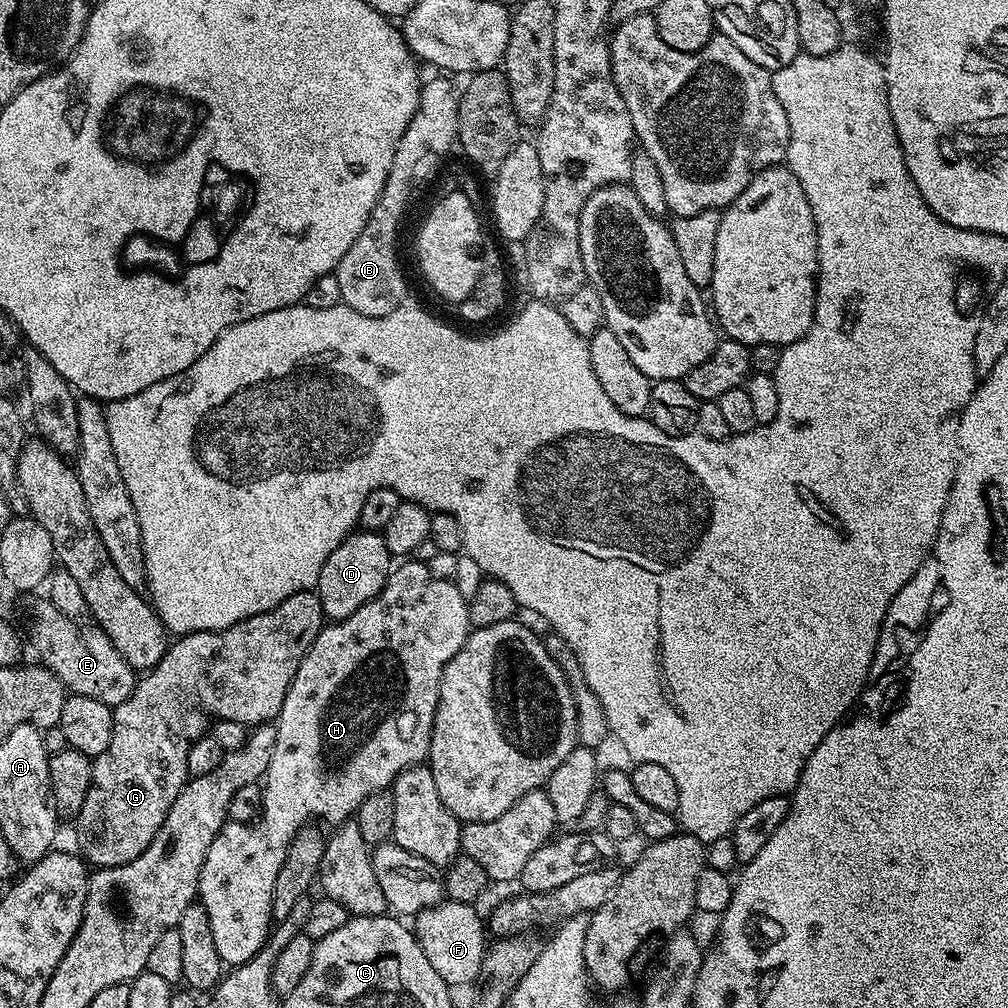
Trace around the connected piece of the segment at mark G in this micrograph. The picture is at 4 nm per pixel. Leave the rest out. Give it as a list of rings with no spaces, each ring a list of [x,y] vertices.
[[[315,591],[295,592],[290,594],[290,598],[286,598],[286,602],[278,602],[278,606],[274,606],[274,610],[266,610],[262,614],[254,614],[226,630],[191,632],[188,636],[173,639],[169,643],[168,653],[151,670],[145,671],[137,679],[136,689],[132,691],[130,698],[126,698],[126,702],[122,702],[117,708],[112,710],[114,734],[110,734],[110,746],[106,746],[106,750],[102,750],[102,754],[98,754],[92,760],[90,790],[86,794],[86,802],[82,802],[82,810],[77,814],[74,821],[76,840],[80,843],[81,850],[79,849],[79,851],[82,853],[83,859],[96,868],[109,868],[110,866],[122,866],[126,862],[138,858],[138,854],[142,854],[142,850],[146,850],[146,846],[150,846],[154,834],[158,834],[158,830],[162,826],[170,806],[174,806],[174,798],[178,798],[178,794],[182,794],[184,785],[190,779],[186,770],[186,758],[190,754],[190,746],[194,746],[194,742],[198,737],[205,735],[206,729],[210,724],[208,716],[212,716],[211,718],[216,720],[238,722],[245,726],[255,726],[275,721],[282,710],[282,702],[290,690],[290,682],[294,682],[294,674],[298,674],[298,666],[302,666],[306,654],[312,648],[314,638],[318,638],[318,634],[325,623],[326,617],[322,610],[322,602]]]

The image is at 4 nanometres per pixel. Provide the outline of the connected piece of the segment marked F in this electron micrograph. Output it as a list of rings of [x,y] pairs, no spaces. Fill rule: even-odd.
[[[445,898],[439,904],[423,908],[414,917],[416,941],[422,946],[422,954],[426,954],[430,966],[438,970],[438,978],[442,978],[449,986],[475,985],[479,981],[486,951],[486,924],[480,921],[476,910],[473,905]]]

